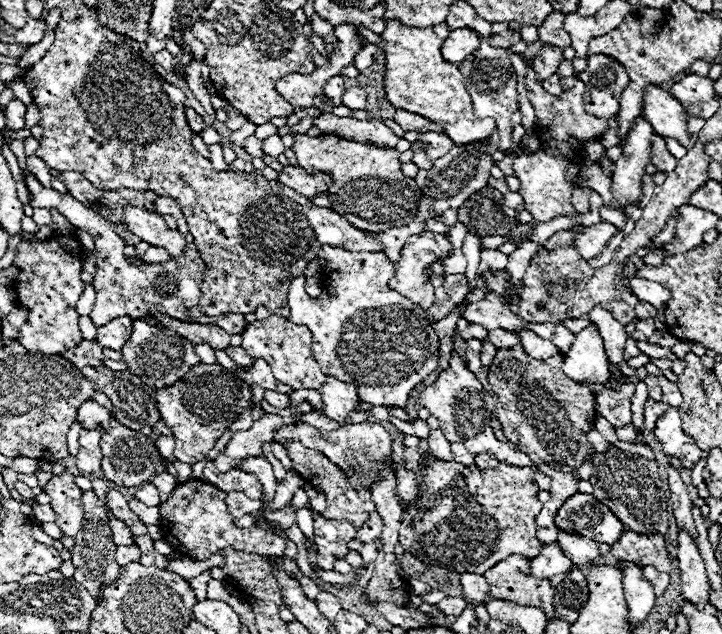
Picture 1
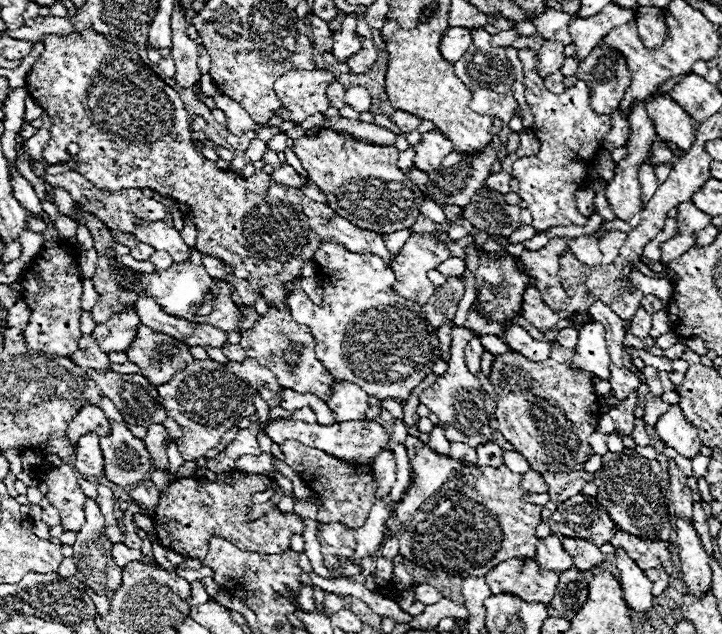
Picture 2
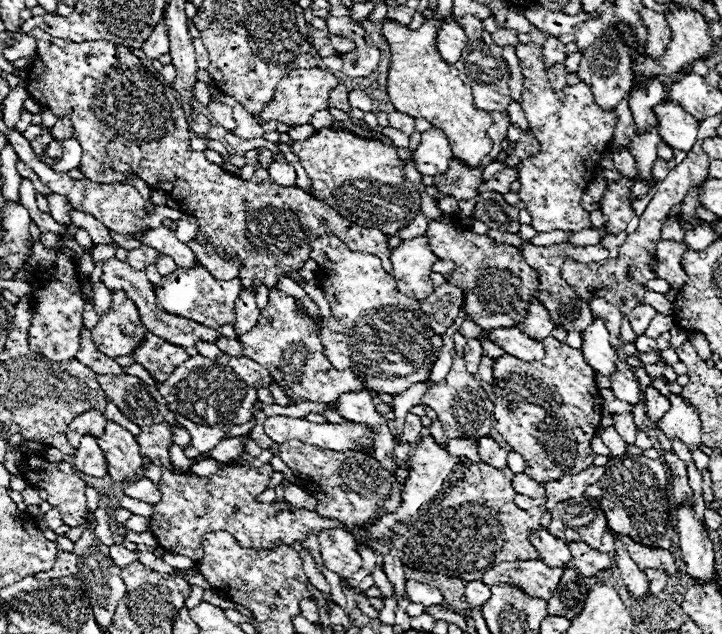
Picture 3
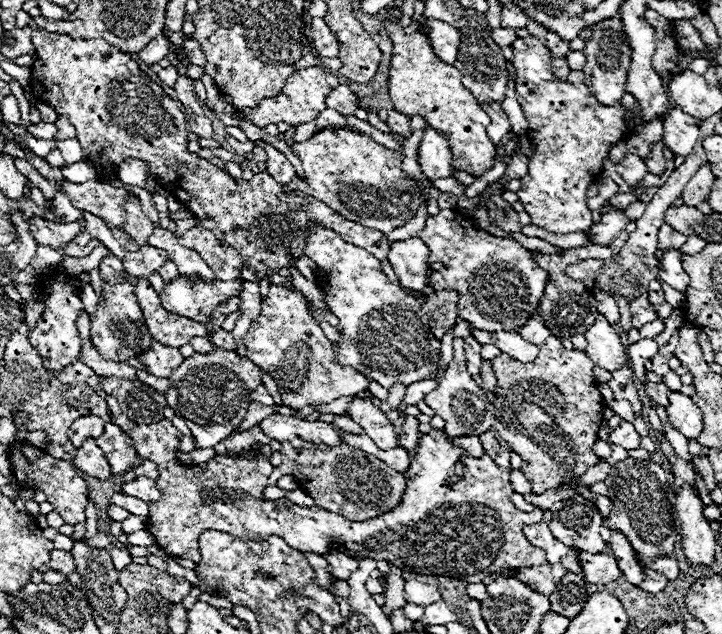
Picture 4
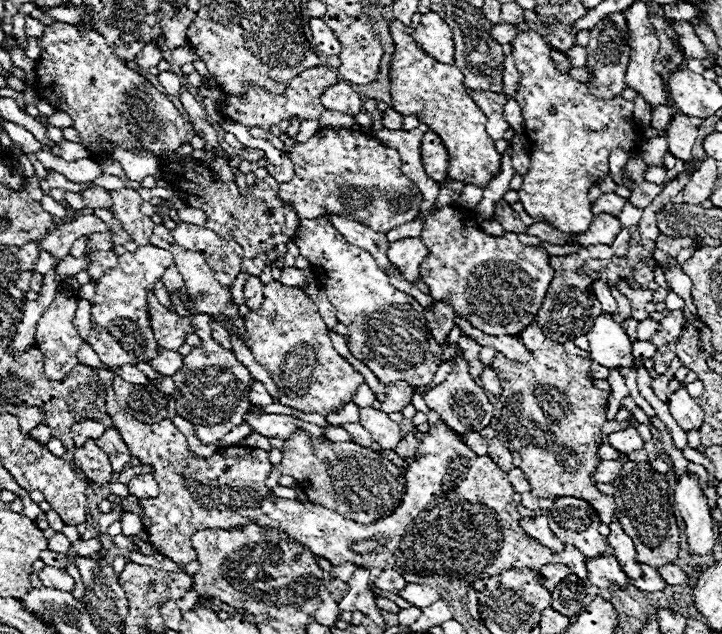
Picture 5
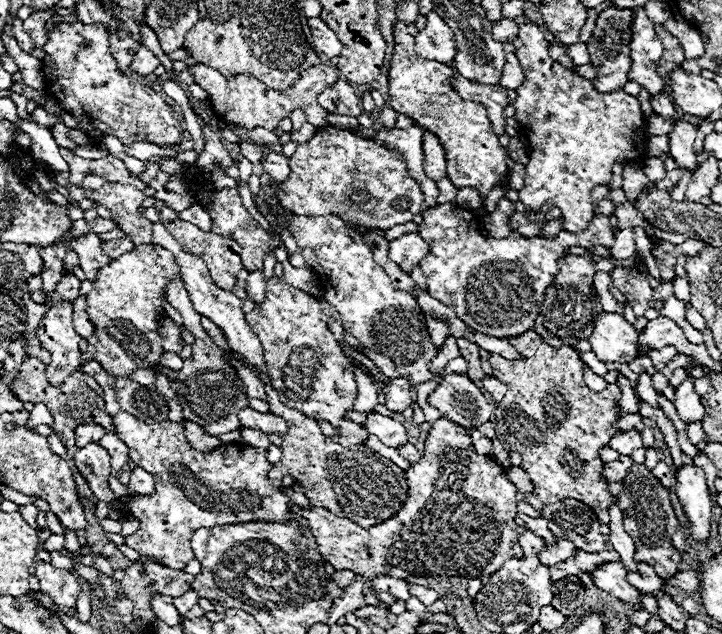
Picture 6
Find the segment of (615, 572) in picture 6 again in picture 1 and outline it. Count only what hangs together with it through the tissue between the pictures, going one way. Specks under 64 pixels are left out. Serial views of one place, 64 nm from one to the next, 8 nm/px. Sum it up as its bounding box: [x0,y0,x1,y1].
[556,530,600,566]

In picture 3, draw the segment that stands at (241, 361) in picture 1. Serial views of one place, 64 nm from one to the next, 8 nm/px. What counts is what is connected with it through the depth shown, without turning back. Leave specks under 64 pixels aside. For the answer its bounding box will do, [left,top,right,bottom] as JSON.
[216,336,242,356]

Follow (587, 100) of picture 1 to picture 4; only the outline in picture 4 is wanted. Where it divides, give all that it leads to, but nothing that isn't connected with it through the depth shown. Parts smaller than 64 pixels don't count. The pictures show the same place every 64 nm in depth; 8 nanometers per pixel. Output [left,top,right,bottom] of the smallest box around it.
[582,18,632,104]

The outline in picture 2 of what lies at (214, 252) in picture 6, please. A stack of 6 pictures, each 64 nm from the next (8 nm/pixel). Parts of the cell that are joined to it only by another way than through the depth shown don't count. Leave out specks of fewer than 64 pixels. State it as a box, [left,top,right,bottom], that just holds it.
[202,256,230,278]

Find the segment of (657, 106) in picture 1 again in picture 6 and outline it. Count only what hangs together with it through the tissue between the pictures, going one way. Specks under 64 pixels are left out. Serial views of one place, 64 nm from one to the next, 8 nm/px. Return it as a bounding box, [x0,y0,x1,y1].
[668,120,698,168]

